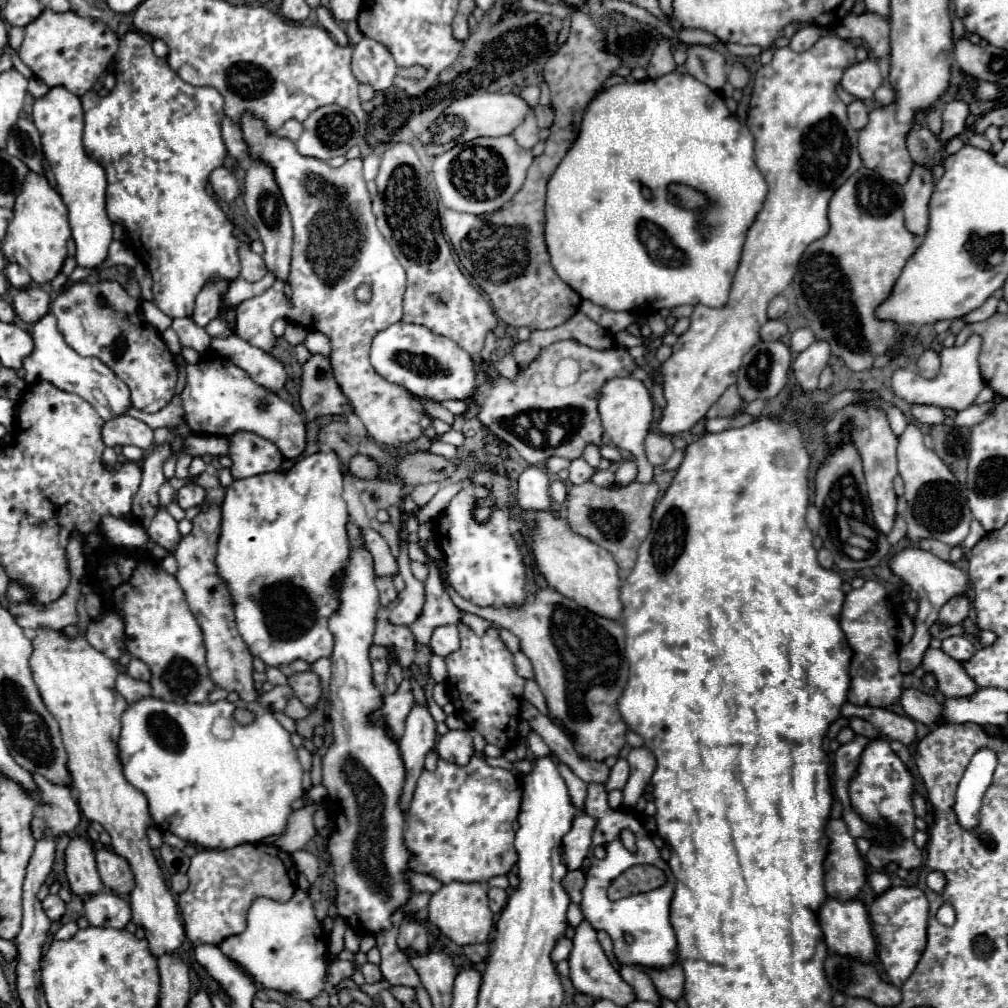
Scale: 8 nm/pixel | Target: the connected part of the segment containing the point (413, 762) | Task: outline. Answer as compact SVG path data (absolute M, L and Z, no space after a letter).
M415 702L405 720L405 734L399 740L399 752L405 764L405 784L403 784L403 792L399 798L399 806L403 812L409 810L415 784L419 780L419 774L423 772L425 754L431 748L435 748L435 740L437 740L435 720L431 718L425 704Z

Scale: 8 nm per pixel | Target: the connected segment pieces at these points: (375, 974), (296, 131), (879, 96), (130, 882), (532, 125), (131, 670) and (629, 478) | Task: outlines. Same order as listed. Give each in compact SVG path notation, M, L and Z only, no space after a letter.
M365 962L365 964L361 964L361 966L357 966L357 964L355 964L355 968L359 968L359 970L361 970L361 974L365 976L365 982L369 982L369 984L373 984L373 982L377 982L377 980L381 978L381 970L379 970L379 966L377 966L377 964Z
M289 120L289 122L285 122L279 130L277 130L277 134L279 136L285 136L285 138L289 138L289 140L297 140L299 136L301 136L301 130L303 130L303 126L297 122L297 120Z
M883 84L883 86L877 90L875 100L881 102L883 106L889 106L889 102L891 102L891 104L895 102L895 90L893 90L889 84Z
M109 848L97 850L95 856L97 856L97 870L105 888L113 890L115 894L129 894L135 886L129 862Z
M529 112L525 116L525 120L521 122L521 126L517 126L513 130L513 138L517 140L517 144L521 148L527 148L527 150L531 150L537 144L537 140L539 140L539 126L535 122L535 114Z
M131 660L129 664L127 664L127 668L125 668L125 672L129 674L129 676L133 676L133 678L137 678L137 680L149 680L151 678L151 672L149 672L149 666L145 664L145 662L141 662L141 660Z
M627 462L627 464L619 466L619 470L615 472L615 484L619 484L619 486L631 484L635 480L635 474L637 474L635 462Z

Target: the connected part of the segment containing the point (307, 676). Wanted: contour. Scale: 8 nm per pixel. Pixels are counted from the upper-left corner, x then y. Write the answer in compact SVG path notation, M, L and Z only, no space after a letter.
M299 672L289 676L289 686L293 686L295 696L301 698L301 702L305 702L305 706L309 708L313 708L321 698L319 678L313 672Z

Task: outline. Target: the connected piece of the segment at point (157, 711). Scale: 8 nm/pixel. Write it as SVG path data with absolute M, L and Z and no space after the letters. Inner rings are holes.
M147 696L147 698L141 698L133 704L129 704L129 708L125 710L121 722L123 722L123 730L121 730L121 738L119 738L119 760L121 760L121 766L123 766L123 774L125 778L137 788L141 790L145 796L147 796L147 802L149 802L149 814L153 818L153 822L165 830L165 832L173 832L175 836L183 838L183 840L189 840L193 844L199 844L203 848L233 848L233 846L239 846L239 844L245 844L245 842L259 842L263 840L265 836L271 836L271 834L281 834L281 830L285 828L285 822L291 814L291 804L293 800L301 798L305 794L303 786L301 786L301 776L303 776L303 768L297 760L297 750L295 746L291 744L289 740L289 732L273 718L273 714L263 708L259 704L259 700L255 702L249 702L245 704L243 700L239 700L237 704L229 702L229 700L219 700L219 702L203 702L203 704L177 704L177 702L165 702L165 700L159 700L159 698L153 698L153 696ZM237 704L241 706L247 706L247 710L251 710L255 714L255 720L249 724L249 726L241 726L239 722L235 722L233 718L233 712L237 708Z

